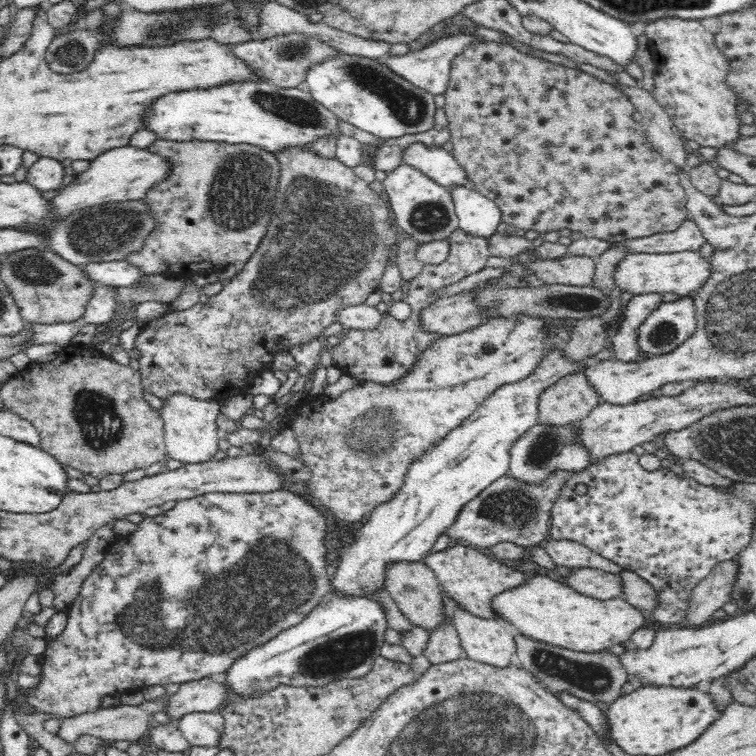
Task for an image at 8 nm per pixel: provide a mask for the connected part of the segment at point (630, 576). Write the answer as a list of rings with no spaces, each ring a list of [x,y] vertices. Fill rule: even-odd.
[[[622,571],[618,574],[623,582],[625,600],[649,616],[661,603],[657,598],[657,590],[646,582],[645,578],[632,571]]]

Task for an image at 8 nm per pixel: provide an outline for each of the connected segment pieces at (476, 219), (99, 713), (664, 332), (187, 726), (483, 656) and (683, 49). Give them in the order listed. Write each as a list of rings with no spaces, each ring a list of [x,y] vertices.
[[[454,187],[451,189],[459,228],[464,233],[488,240],[496,233],[503,222],[502,211],[498,205],[473,188]]]
[[[167,695],[152,702],[144,701],[141,705],[136,706],[120,705],[109,708],[100,707],[94,712],[86,712],[78,716],[61,719],[58,730],[52,735],[52,739],[54,739],[55,736],[59,736],[64,742],[74,745],[76,739],[80,738],[80,735],[92,735],[96,738],[112,742],[128,740],[128,742],[134,743],[146,730],[150,729],[152,725],[150,714],[164,710],[166,697]]]
[[[692,297],[663,302],[637,329],[644,358],[671,353],[697,329],[697,312]]]
[[[219,711],[190,713],[176,724],[190,746],[217,747],[223,737],[225,720]]]
[[[458,606],[452,617],[469,659],[499,669],[515,664],[515,633],[504,620],[480,618]]]
[[[662,18],[652,21],[643,32],[647,36],[651,54],[655,61],[654,92],[656,102],[668,113],[674,126],[684,140],[694,140],[700,146],[712,148],[733,148],[741,136],[740,114],[738,105],[741,104],[739,96],[735,93],[733,86],[727,83],[727,76],[731,66],[727,56],[716,46],[715,36],[706,31],[706,28],[696,20],[685,20],[682,18]]]

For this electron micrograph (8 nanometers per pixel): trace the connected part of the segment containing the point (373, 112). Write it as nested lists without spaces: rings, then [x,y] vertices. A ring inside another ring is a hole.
[[[348,54],[326,59],[307,72],[303,87],[316,102],[334,111],[341,120],[381,139],[420,134],[435,125],[438,107],[434,95],[395,75],[379,59]]]

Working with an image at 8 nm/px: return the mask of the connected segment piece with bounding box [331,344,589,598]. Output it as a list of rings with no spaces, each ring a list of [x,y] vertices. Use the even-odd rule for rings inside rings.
[[[558,344],[558,347],[548,351],[534,374],[496,390],[490,398],[482,402],[472,416],[466,418],[466,421],[458,428],[454,428],[436,446],[431,446],[418,460],[411,463],[406,478],[403,479],[403,486],[394,497],[389,502],[376,506],[362,523],[356,526],[357,533],[354,540],[342,550],[340,561],[335,567],[335,573],[332,574],[332,594],[373,598],[378,591],[386,589],[387,568],[392,563],[422,561],[422,558],[430,553],[438,538],[457,521],[458,515],[468,506],[468,502],[478,498],[486,488],[492,486],[494,481],[508,474],[510,446],[536,425],[541,395],[561,378],[568,377],[568,374],[581,369],[586,370],[589,364],[587,361],[569,362],[561,353],[562,348]]]

